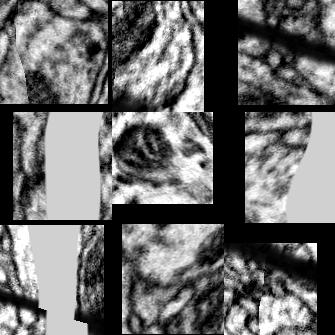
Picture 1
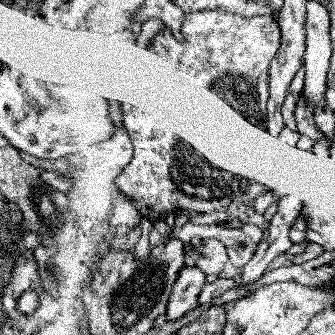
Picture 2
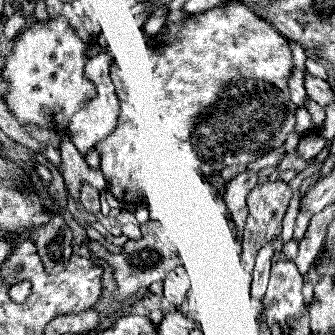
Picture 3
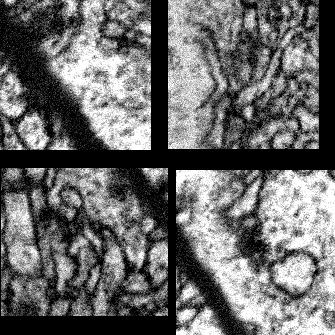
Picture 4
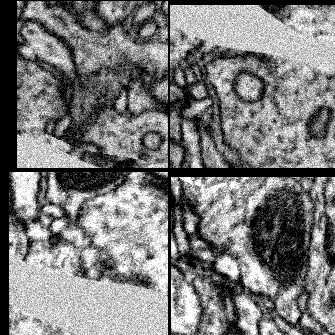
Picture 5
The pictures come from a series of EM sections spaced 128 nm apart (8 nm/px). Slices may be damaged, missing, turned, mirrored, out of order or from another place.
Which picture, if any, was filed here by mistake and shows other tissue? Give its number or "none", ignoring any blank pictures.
none

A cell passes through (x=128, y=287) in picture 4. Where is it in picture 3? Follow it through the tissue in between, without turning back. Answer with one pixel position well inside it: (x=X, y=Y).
(x=176, y=325)

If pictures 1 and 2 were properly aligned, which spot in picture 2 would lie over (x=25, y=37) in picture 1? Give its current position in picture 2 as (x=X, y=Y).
(x=217, y=27)

